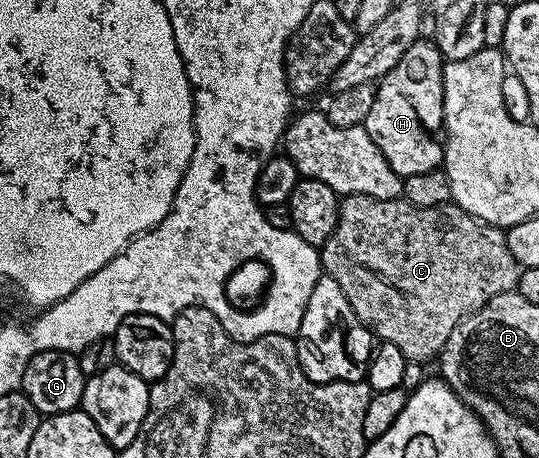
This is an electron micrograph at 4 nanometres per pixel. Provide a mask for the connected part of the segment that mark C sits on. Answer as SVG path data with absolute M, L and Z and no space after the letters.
M345 195L339 200L337 229L321 249L321 267L341 285L353 313L371 330L376 340L392 343L408 361L426 364L442 351L449 333L493 297L519 285L520 265L509 253L504 228L483 223L455 202L418 207L406 199L374 199Z

